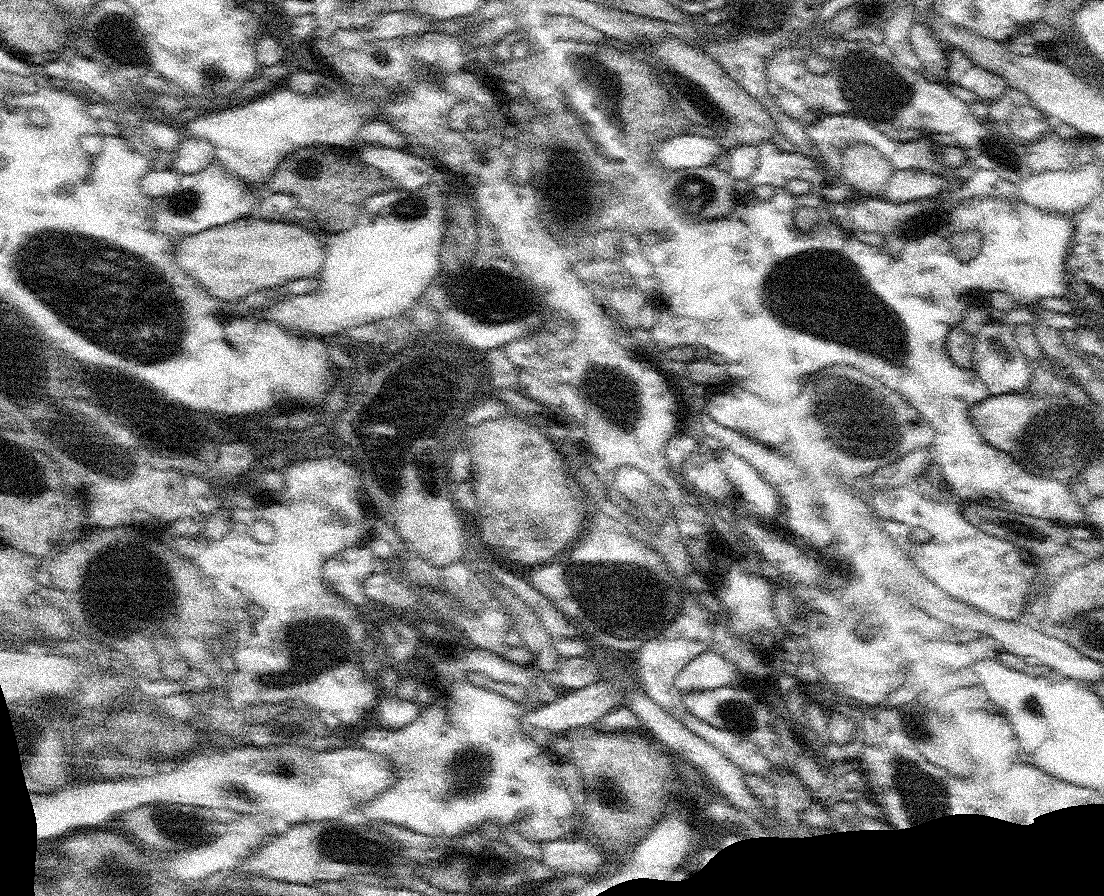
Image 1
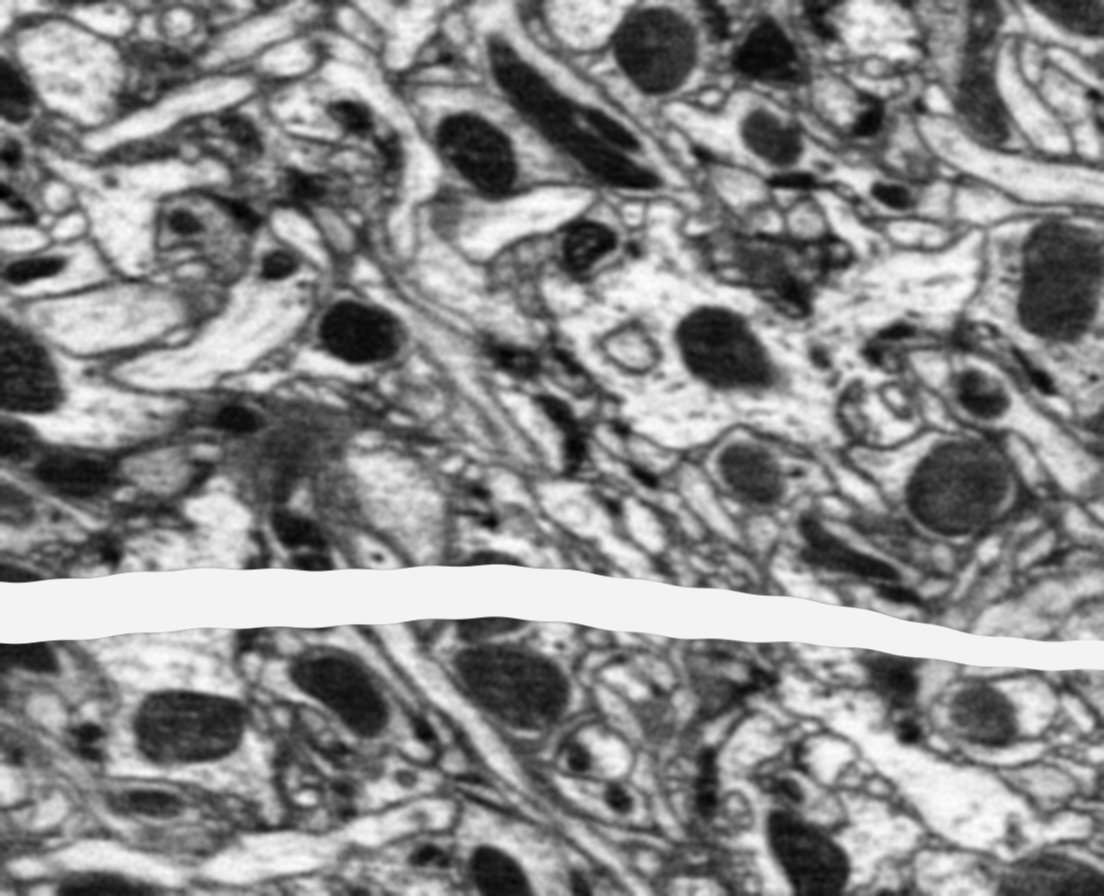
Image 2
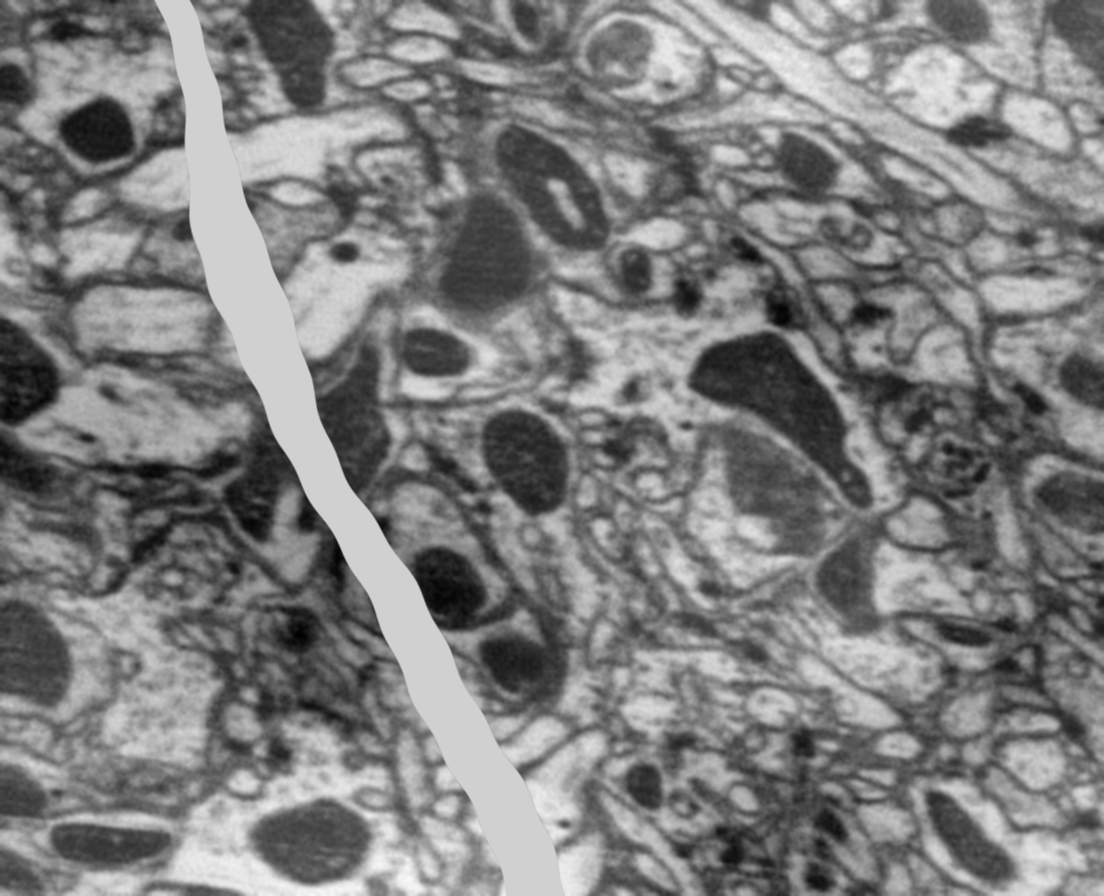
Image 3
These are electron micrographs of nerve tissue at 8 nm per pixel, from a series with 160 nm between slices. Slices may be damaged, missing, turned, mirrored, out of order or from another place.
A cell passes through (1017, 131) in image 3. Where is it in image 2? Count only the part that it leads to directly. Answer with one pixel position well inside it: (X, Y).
(1049, 135)

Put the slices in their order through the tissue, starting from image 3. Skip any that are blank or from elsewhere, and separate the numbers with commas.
3, 1, 2

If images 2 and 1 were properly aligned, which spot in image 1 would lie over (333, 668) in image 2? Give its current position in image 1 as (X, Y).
(449, 584)

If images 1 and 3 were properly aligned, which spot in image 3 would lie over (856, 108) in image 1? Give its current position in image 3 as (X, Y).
(798, 199)

